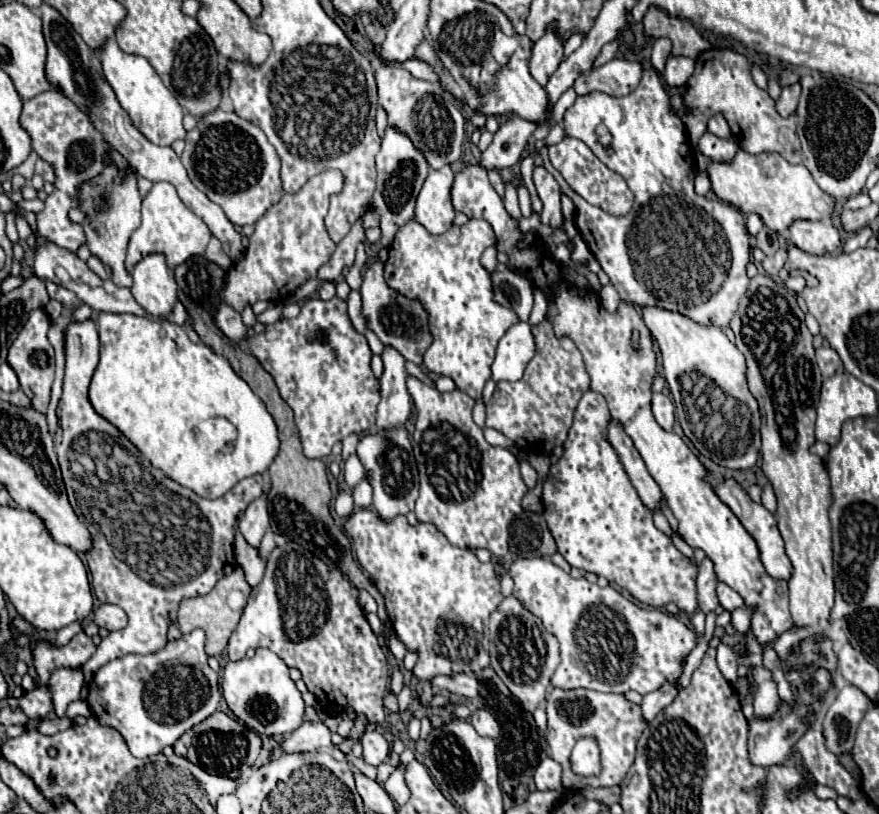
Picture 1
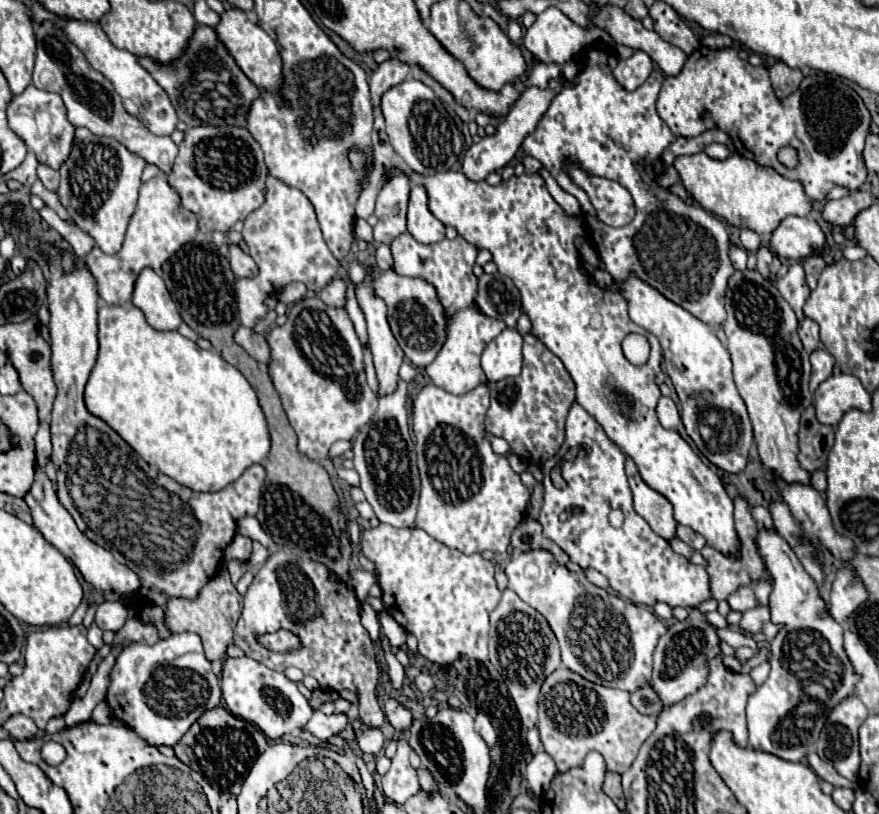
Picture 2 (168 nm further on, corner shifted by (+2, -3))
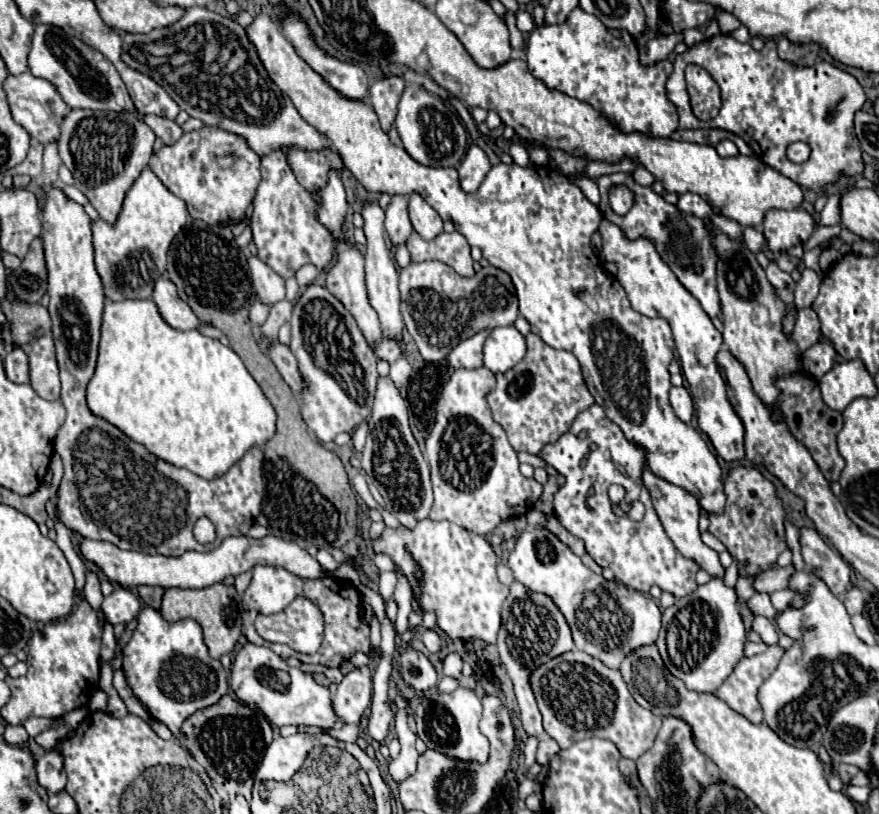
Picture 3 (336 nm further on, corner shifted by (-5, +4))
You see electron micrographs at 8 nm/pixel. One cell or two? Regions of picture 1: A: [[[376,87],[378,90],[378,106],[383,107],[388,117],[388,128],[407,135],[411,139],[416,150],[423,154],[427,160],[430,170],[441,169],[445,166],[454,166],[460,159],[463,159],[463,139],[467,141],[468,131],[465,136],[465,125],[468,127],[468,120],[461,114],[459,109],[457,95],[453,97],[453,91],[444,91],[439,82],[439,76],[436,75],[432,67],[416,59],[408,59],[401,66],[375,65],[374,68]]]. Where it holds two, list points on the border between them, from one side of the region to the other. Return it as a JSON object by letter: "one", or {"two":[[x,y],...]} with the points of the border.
{"A":{"two":[[400,66],[417,78],[439,83]]}}

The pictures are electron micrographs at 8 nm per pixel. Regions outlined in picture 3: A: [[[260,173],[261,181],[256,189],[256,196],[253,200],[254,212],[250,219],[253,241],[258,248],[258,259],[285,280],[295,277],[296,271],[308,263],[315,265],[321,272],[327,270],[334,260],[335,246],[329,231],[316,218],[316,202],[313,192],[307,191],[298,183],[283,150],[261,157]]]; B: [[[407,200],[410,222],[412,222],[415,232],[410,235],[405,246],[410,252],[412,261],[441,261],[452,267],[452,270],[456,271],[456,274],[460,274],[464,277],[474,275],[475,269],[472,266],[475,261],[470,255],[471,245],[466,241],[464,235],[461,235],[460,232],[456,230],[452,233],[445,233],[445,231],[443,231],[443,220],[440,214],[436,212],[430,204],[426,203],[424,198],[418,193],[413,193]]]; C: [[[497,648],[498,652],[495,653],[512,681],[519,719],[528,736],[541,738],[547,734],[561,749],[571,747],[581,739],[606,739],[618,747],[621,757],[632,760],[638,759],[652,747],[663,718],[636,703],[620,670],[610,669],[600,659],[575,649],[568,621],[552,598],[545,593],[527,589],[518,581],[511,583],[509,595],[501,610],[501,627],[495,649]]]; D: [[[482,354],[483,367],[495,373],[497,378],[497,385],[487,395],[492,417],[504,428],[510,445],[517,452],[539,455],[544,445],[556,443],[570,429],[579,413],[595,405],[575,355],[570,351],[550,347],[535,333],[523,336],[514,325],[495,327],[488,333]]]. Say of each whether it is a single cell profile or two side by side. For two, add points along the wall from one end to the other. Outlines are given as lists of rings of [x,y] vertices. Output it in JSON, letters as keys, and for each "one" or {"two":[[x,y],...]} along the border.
{"A":"one","B":{"two":[[442,231],[429,240],[415,232]]},"C":{"two":[[574,649],[566,650],[542,662],[527,677],[545,733]]},"D":{"two":[[525,336],[526,349],[523,357],[508,370],[495,374]]}}

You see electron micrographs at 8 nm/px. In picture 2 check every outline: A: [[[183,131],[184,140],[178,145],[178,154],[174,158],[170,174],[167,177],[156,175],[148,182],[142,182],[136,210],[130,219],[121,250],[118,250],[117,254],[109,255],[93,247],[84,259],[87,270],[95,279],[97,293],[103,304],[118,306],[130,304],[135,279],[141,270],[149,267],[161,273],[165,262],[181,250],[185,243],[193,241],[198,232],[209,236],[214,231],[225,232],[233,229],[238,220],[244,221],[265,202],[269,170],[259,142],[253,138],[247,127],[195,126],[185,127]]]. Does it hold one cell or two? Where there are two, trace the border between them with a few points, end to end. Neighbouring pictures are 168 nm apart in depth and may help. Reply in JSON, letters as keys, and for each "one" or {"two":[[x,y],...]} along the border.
{"A":{"two":[[167,177],[168,183],[180,198],[181,205],[188,209],[196,218],[199,231]]}}

